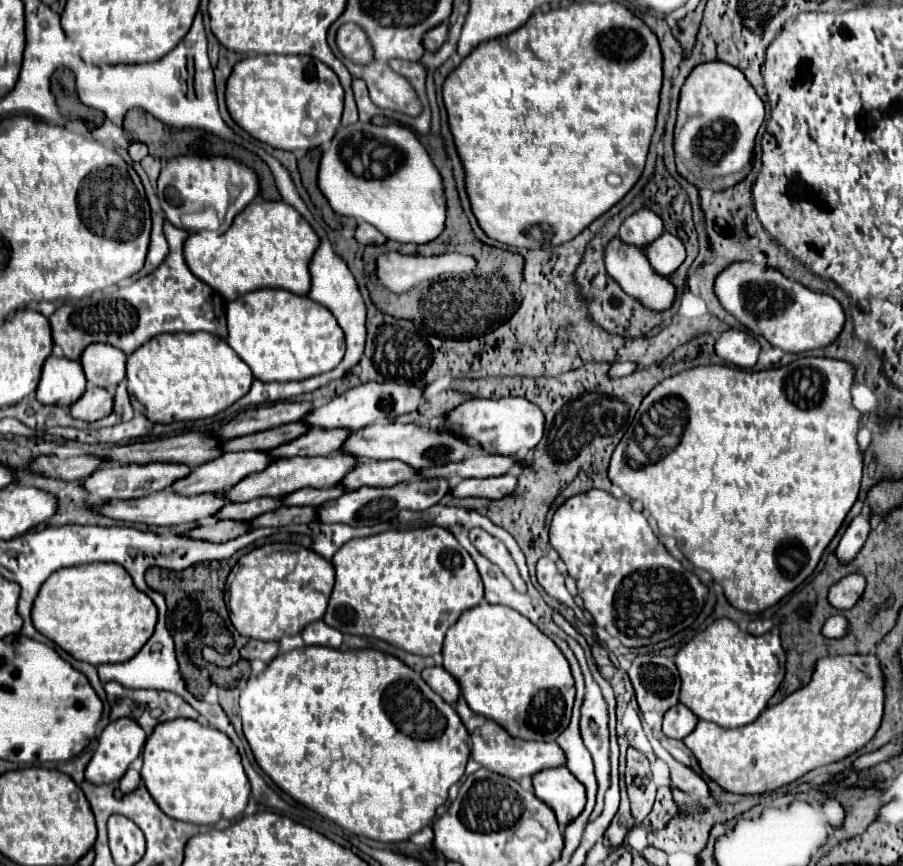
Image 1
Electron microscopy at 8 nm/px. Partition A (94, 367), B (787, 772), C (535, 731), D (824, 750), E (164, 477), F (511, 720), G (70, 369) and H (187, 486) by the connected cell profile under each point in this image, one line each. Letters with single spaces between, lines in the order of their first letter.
A
B D
C F
E
G
H

